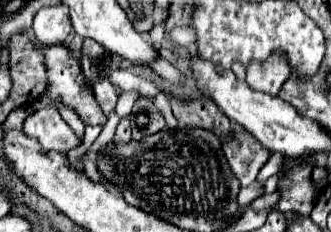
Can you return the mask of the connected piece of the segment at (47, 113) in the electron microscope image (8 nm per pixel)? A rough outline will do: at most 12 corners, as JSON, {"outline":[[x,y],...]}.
{"outline":[[45,107],[27,117],[25,135],[45,151],[69,151],[81,137]]}

